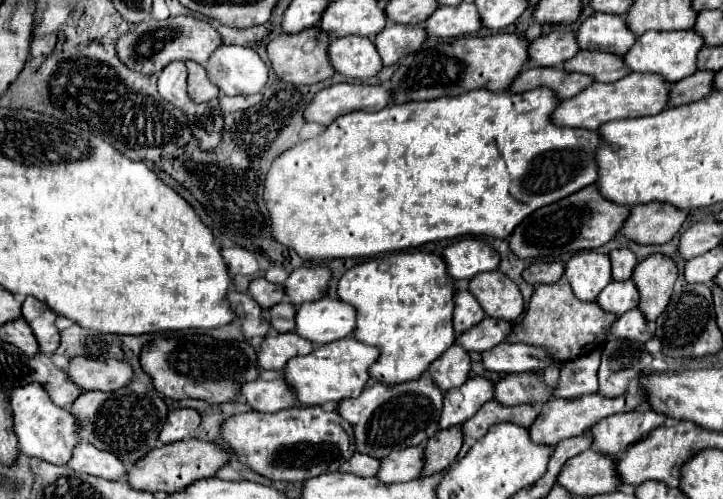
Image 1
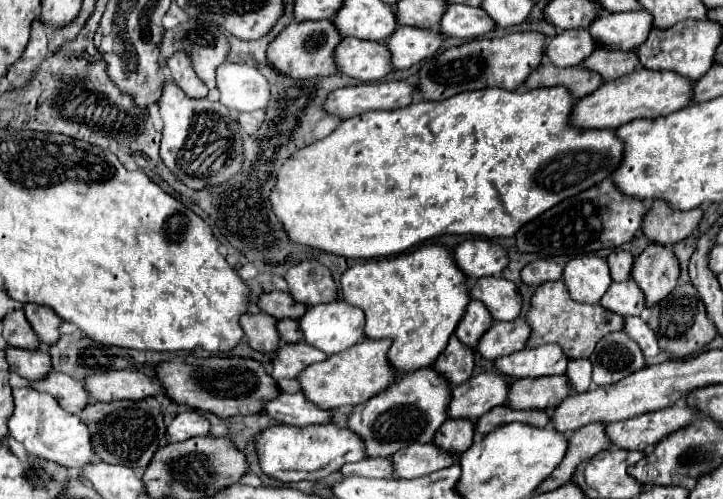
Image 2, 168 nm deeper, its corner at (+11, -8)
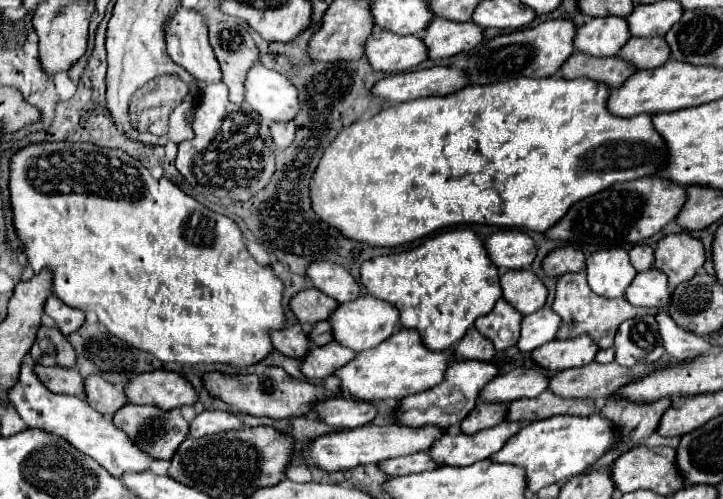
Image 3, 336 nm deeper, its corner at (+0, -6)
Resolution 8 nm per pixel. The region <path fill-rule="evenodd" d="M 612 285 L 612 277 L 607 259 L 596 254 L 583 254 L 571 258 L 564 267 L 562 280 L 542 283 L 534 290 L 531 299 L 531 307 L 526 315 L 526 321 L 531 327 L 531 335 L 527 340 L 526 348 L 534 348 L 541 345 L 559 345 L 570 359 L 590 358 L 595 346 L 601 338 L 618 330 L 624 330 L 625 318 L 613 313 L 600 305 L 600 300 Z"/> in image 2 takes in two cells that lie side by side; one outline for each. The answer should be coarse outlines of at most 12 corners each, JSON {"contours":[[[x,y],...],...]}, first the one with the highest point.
{"contours":[[[571,258],[562,280],[574,301],[600,304],[612,285],[607,259]],[[563,280],[534,290],[526,348],[590,358],[625,318],[579,303]]]}

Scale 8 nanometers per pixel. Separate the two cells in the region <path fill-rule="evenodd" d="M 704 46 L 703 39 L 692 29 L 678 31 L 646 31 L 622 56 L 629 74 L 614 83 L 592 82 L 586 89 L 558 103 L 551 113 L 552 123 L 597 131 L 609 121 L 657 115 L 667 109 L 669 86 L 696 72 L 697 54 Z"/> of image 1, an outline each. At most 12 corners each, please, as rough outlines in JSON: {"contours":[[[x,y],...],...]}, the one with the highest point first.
{"contours":[[[692,29],[646,31],[622,56],[632,73],[670,84],[696,72]],[[632,73],[558,103],[552,123],[597,131],[667,109],[670,83]]]}

